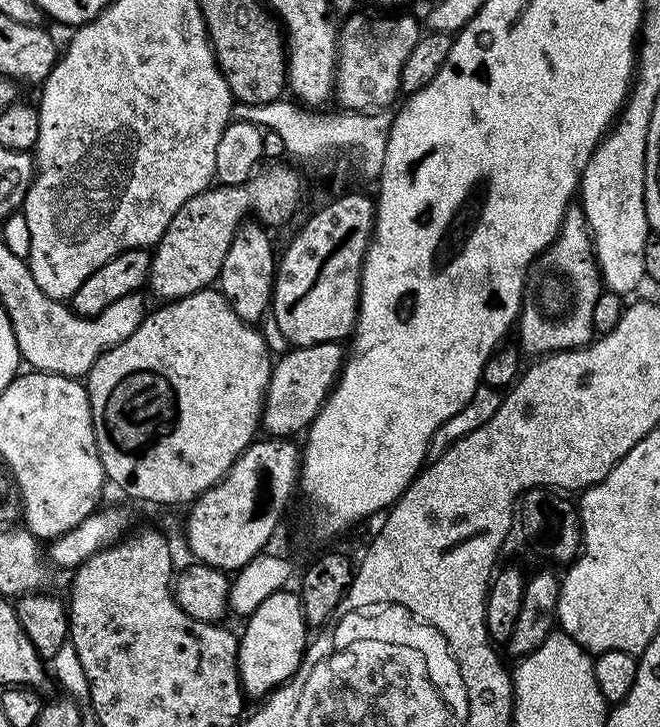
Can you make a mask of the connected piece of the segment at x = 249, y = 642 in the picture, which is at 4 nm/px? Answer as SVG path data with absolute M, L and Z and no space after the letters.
M285 590L270 594L254 614L246 618L248 624L238 636L238 674L245 697L268 696L280 688L300 668L304 660L304 647L308 644L310 625L304 619L302 602L295 591Z

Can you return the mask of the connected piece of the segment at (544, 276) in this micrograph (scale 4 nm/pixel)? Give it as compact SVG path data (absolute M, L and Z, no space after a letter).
M570 206L566 210L564 220L560 224L560 233L544 252L536 257L528 274L528 282L524 290L524 302L520 306L518 332L523 351L532 354L569 351L589 345L594 339L592 323L594 322L594 306L602 293L600 267L596 264L596 254L592 246L592 233L584 217L584 210L579 206Z

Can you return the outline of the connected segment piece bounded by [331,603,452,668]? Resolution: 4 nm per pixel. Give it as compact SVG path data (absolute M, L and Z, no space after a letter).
M398 603L375 604L373 608L360 609L358 611L343 611L333 623L332 648L335 651L348 649L356 642L376 641L391 642L395 645L413 647L425 656L426 662L436 668L444 668L444 656L452 653L450 648L444 648L446 638L434 626L430 626L424 620L420 620L412 611Z

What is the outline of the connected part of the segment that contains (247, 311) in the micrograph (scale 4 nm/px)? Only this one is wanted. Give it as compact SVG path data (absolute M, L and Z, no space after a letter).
M244 222L236 232L236 237L230 243L218 279L218 290L228 299L228 305L248 324L259 325L269 315L272 306L272 287L276 285L276 266L278 263L277 249L272 249L272 240L267 227L256 222Z

